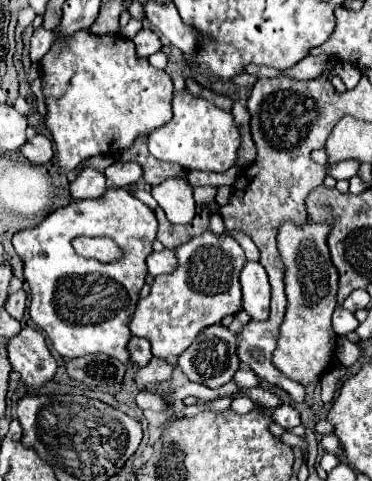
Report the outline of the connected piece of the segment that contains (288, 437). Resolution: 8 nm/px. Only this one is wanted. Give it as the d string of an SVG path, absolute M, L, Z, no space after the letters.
M285 433L280 437L281 441L288 446L298 446L303 452L304 461L307 460L308 456L308 445L305 437L300 437L292 433Z

